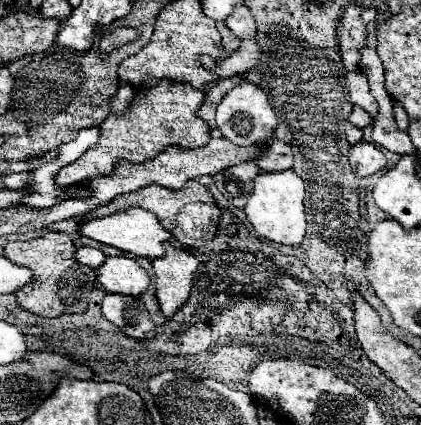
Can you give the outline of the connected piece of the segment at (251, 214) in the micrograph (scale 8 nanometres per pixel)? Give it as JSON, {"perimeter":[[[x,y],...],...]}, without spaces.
{"perimeter":[[[281,171],[281,173],[261,173],[255,177],[253,193],[247,199],[247,205],[243,207],[249,223],[253,229],[275,243],[283,245],[301,245],[305,239],[305,211],[303,211],[303,199],[305,199],[305,183],[295,171]]]}

